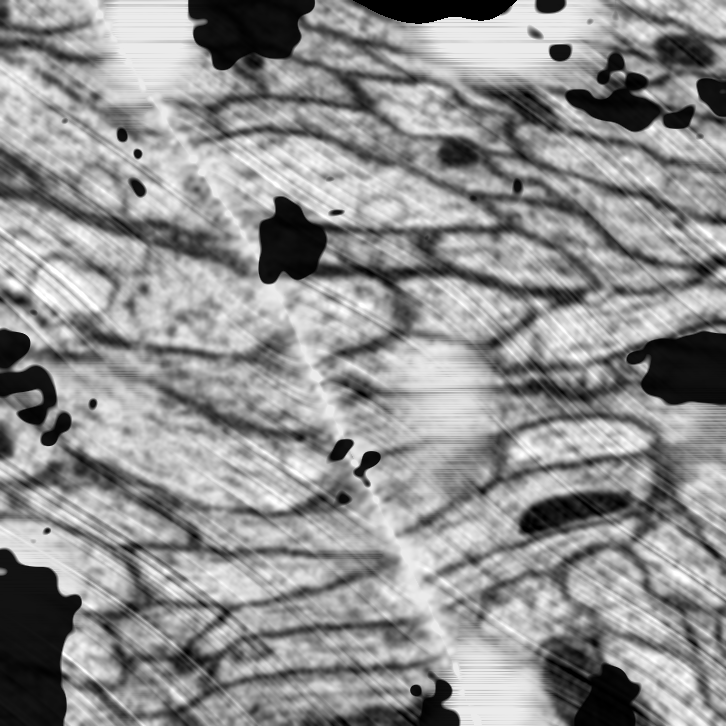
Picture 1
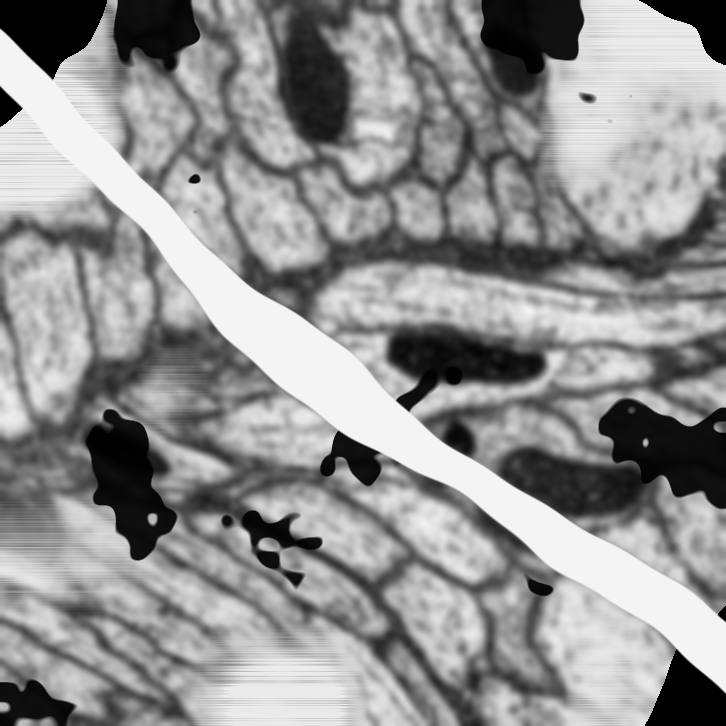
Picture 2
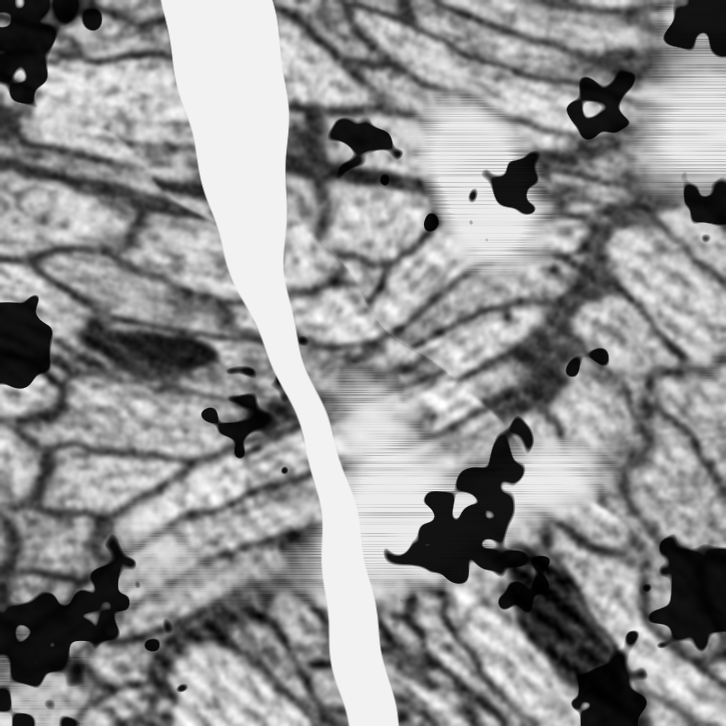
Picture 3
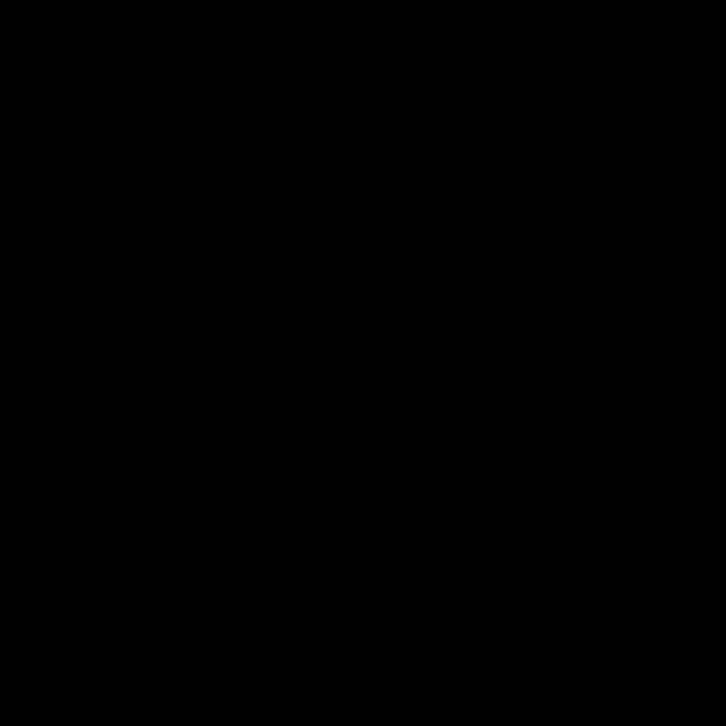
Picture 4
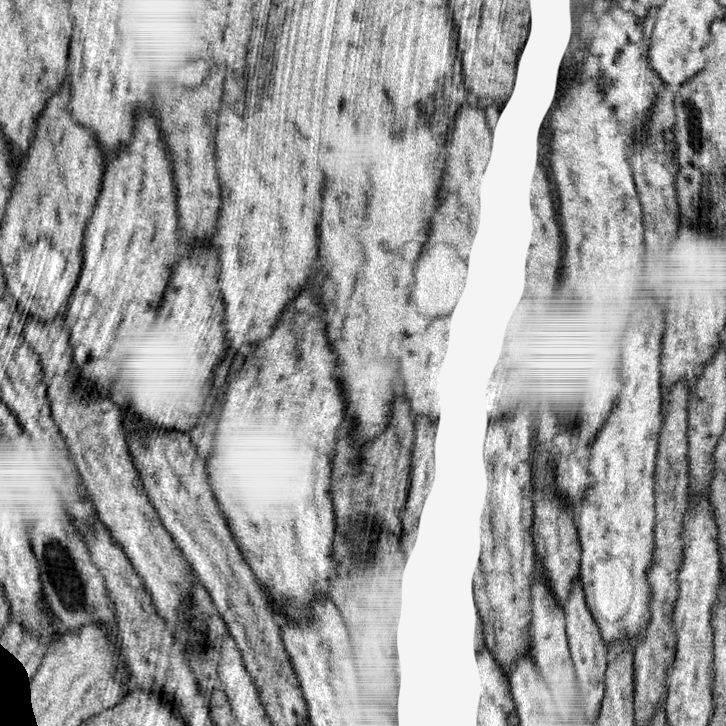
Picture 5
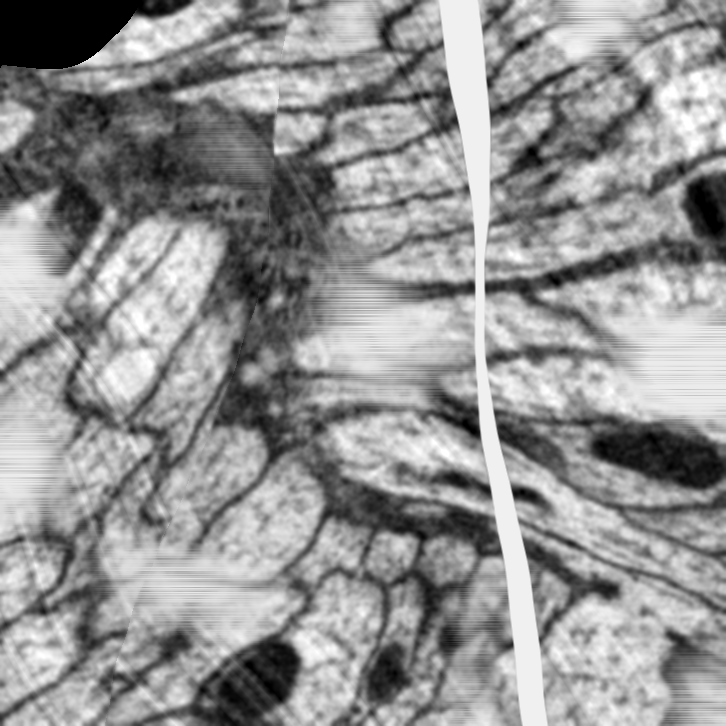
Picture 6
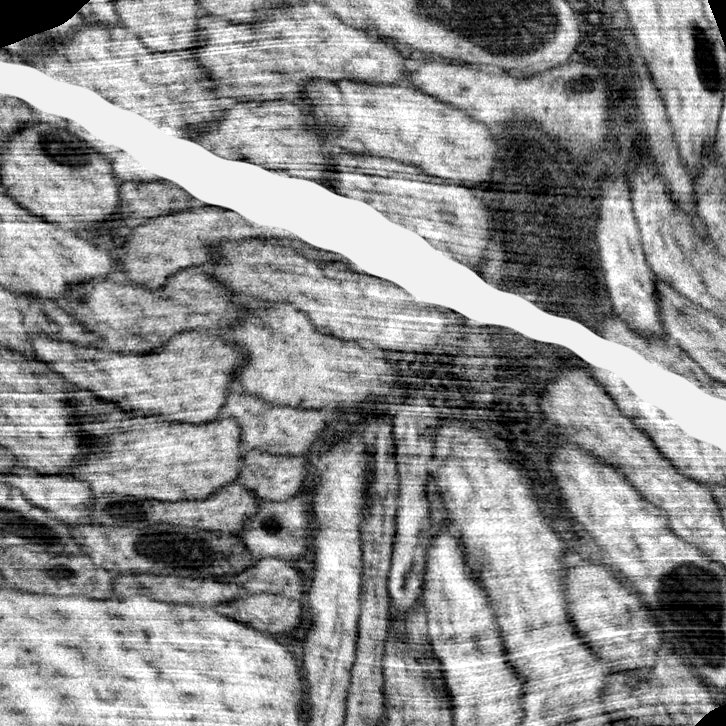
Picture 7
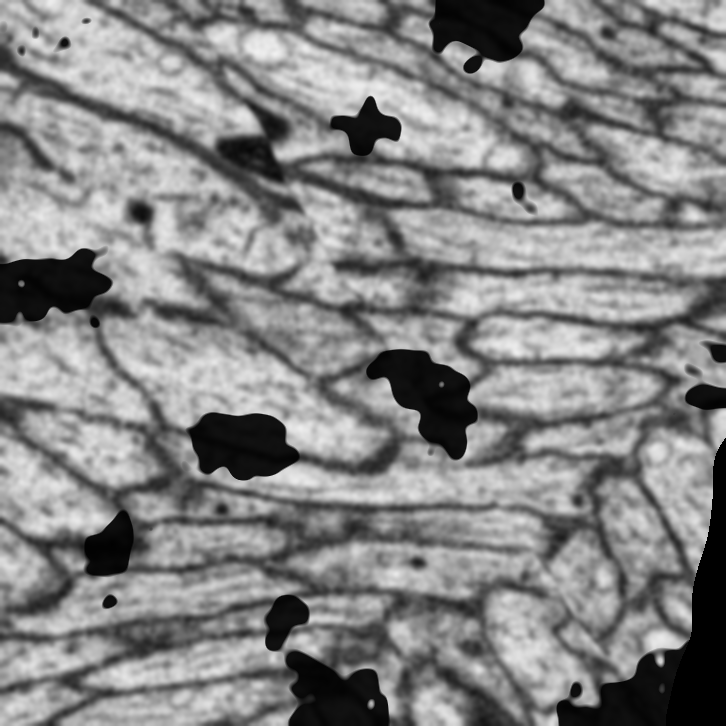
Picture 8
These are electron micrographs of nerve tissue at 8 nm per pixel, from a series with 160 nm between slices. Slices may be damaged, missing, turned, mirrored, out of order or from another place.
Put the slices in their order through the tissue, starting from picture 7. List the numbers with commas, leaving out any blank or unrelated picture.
7, 6, 2, 3, 1, 8, 5

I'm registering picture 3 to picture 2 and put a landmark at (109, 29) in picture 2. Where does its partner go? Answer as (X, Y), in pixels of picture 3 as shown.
(712, 519)

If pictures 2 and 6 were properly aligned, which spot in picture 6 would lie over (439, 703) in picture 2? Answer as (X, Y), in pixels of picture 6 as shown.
(647, 222)

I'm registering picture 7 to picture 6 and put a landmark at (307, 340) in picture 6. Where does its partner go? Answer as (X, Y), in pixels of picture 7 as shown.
(409, 320)

